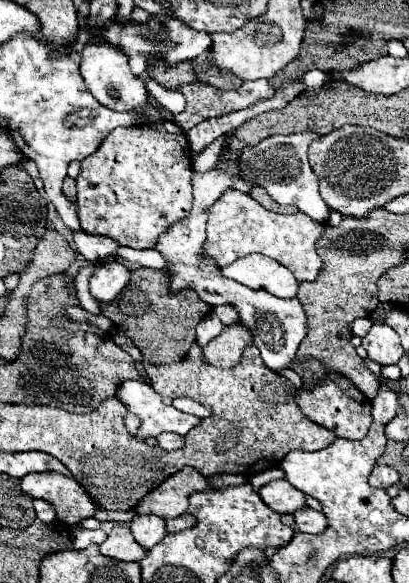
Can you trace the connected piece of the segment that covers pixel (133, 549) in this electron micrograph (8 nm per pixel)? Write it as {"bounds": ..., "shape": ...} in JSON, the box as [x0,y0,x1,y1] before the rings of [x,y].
{"bounds":[99,524,147,562],"shape":[[[117,524],[99,548],[105,556],[125,562],[139,562],[147,556],[147,550],[133,540],[133,534],[125,524]]]}

